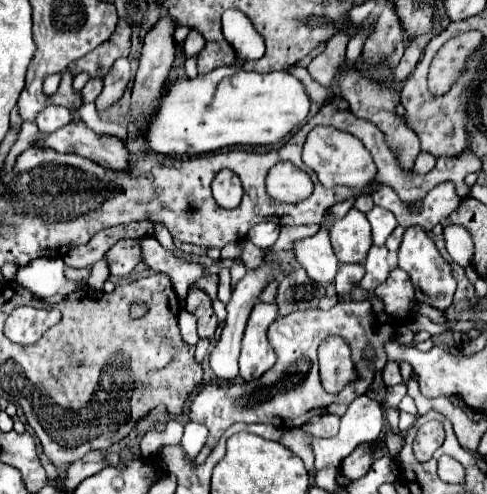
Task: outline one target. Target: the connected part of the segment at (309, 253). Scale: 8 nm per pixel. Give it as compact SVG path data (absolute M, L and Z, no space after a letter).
M347 199L330 207L320 224L319 233L297 241L295 255L301 267L309 273L309 277L317 283L333 283L339 261L333 255L331 243L329 243L329 229L337 219L344 217L353 207L356 199Z

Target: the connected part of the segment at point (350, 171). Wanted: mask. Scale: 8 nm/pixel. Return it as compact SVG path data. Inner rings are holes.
M315 127L303 145L303 163L313 169L319 177L319 183L325 187L345 185L345 187L363 187L373 181L377 169L369 155L369 151L363 147L363 143L343 131L337 131L335 127Z

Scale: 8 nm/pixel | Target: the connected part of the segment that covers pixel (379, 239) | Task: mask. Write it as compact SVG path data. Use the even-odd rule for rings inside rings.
M373 207L367 213L367 219L373 227L373 245L383 245L387 241L387 237L391 235L391 231L397 227L395 215L381 207Z

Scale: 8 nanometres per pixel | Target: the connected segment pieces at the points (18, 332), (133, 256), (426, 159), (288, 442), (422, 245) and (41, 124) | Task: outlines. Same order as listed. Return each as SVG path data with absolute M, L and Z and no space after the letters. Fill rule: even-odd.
M17 307L5 323L5 333L13 343L35 343L49 327L61 319L61 313L51 307Z
M121 239L107 251L105 259L109 265L109 275L113 277L127 275L139 263L139 241Z
M421 153L419 157L417 157L417 161L415 161L415 171L417 173L428 173L431 171L436 164L436 158L433 157L429 153Z
M289 429L281 435L279 443L283 443L285 447L289 447L297 457L303 459L305 463L305 469L311 473L315 467L313 467L313 453L311 453L311 447L309 447L309 441L307 441L307 433L303 429Z
M413 225L413 227L405 229L403 243L399 247L399 267L409 273L411 281L413 281L413 287L415 287L417 303L427 303L427 305L431 305L431 307L435 307L439 311L445 311L453 303L455 285L457 285L455 277L451 275L453 269L441 257L435 243L429 239L429 235L419 225Z
M49 105L45 107L45 111L41 111L41 115L37 115L37 127L43 133L53 133L59 127L67 125L71 121L71 113L67 107L57 107L57 105Z

